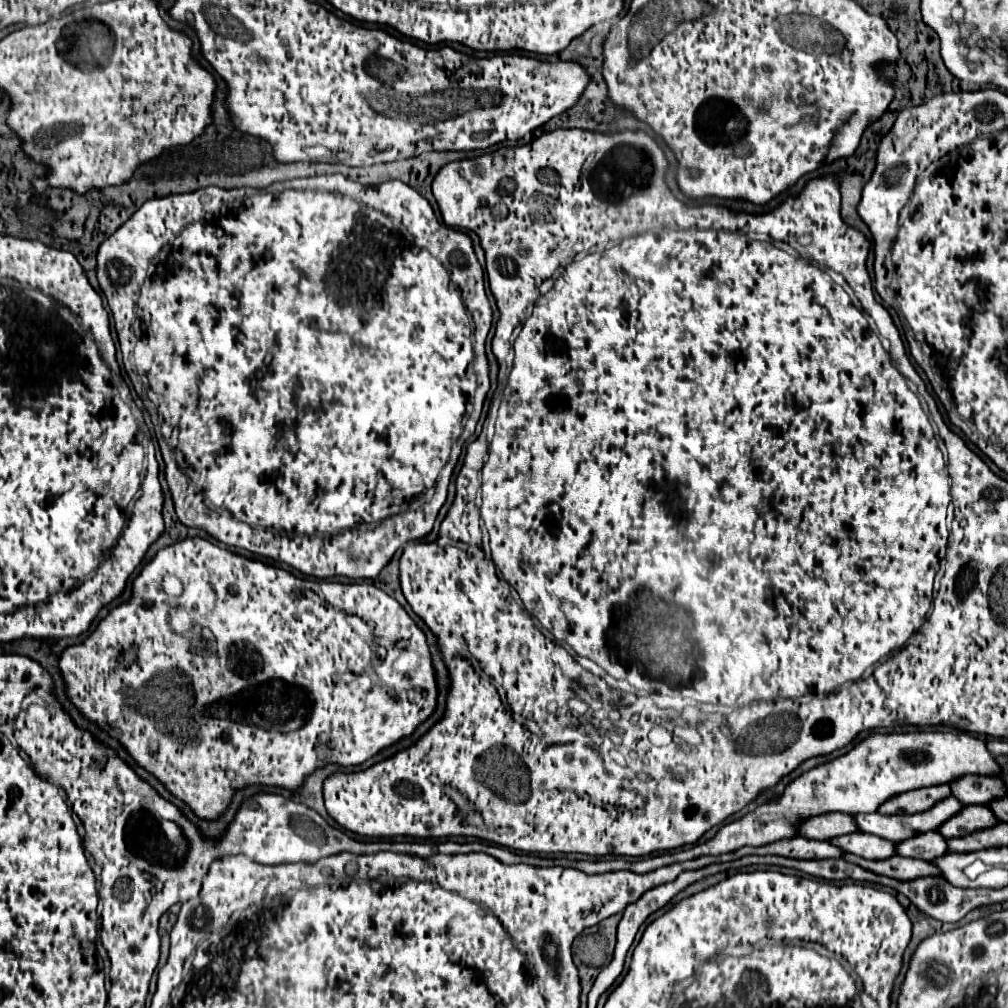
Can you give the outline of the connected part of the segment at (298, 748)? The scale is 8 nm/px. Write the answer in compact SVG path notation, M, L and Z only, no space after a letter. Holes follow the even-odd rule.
M200 537L184 539L160 549L144 565L140 575L134 579L132 597L120 603L118 607L114 607L96 625L96 629L90 633L90 637L84 643L66 647L64 653L60 655L58 667L64 679L66 697L80 711L80 715L96 723L110 737L114 737L140 767L152 773L168 789L168 793L184 801L198 819L206 819L206 821L216 821L218 817L222 817L238 789L264 785L264 787L282 787L288 791L298 791L304 785L306 777L314 773L314 769L324 767L326 763L336 763L340 767L356 767L364 763L368 757L390 747L392 743L398 743L402 737L410 737L420 723L432 717L438 701L436 671L430 659L426 635L394 597L390 597L388 593L380 591L374 585L364 585L364 583L352 585L352 583L300 579L286 569L272 567L262 561L254 561L254 559L230 553L228 549L222 549ZM168 573L182 577L184 593L180 597L168 597L162 591L160 583L162 583L162 577ZM354 619L364 621L374 629L380 645L378 651L366 643L362 629L352 627ZM398 641L404 641L406 649L414 649L424 657L418 671L400 673L392 667L394 661L398 659L398 647L396 647Z

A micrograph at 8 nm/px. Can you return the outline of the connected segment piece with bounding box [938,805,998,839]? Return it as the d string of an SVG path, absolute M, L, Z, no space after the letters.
M966 805L958 815L948 819L938 829L938 833L942 833L946 839L954 839L954 837L970 835L972 831L982 831L982 827L992 827L996 823L998 819L996 815L992 815L992 811L988 811L988 807L980 807L980 805L968 807Z

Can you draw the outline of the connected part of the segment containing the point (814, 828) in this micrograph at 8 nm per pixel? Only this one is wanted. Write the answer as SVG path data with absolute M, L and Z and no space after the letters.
M826 813L818 815L812 819L806 819L804 825L800 827L800 835L816 841L830 841L840 835L850 835L858 833L860 829L856 827L856 821L852 815L844 813Z

